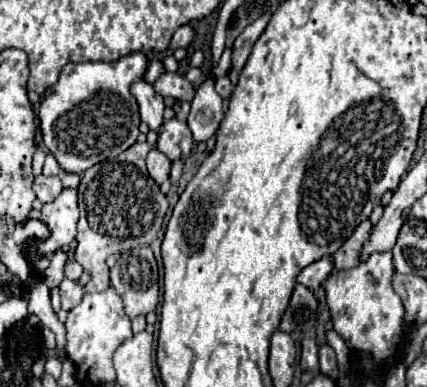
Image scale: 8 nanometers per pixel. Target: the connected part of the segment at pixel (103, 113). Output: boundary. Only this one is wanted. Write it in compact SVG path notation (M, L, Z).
M128 54L114 62L82 62L62 68L58 82L42 96L40 128L44 144L66 172L82 174L136 142L140 114L130 86L144 78L146 66L146 54Z

